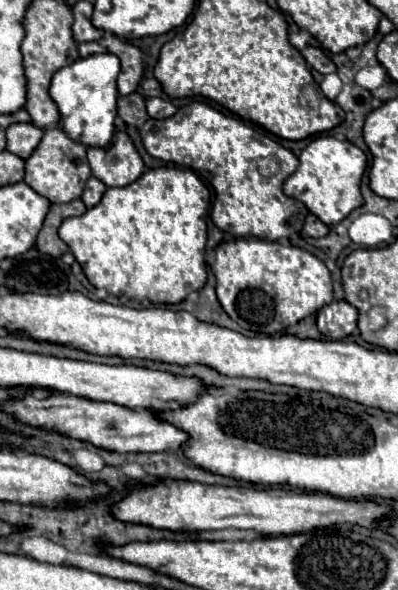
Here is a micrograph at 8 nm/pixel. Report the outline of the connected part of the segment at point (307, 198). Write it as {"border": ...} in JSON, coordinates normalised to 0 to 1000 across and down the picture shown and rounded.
{"border":[[[794,232],[759,253],[749,273],[749,286],[714,307],[714,327],[744,341],[759,341],[804,375],[819,375],[819,381],[844,381],[910,347],[905,303],[920,286],[920,263],[910,253],[879,239]]]}

